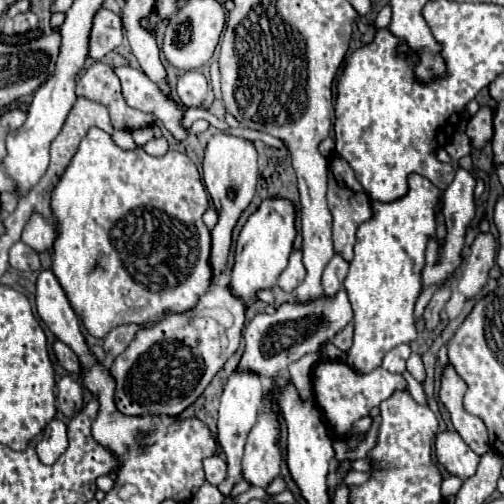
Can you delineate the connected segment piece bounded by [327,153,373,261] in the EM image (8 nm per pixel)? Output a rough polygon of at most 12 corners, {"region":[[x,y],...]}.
{"region":[[329,153],[335,253],[353,259],[371,199],[339,153]]}

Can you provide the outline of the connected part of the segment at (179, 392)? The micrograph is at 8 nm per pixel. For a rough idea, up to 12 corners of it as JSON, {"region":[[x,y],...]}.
{"region":[[213,285],[115,357],[119,413],[177,417],[239,349]]}

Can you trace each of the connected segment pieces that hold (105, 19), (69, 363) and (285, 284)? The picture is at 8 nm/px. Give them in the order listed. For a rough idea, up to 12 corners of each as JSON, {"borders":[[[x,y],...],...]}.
{"borders":[[[99,9],[87,57],[99,61],[123,39],[119,15]],[[55,341],[53,349],[67,371],[81,371],[77,357],[65,343]],[[301,249],[293,251],[279,287],[293,293],[305,279]]]}

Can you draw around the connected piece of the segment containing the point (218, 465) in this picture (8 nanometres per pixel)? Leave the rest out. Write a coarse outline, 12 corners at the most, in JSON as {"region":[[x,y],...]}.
{"region":[[219,455],[203,461],[211,485],[227,477],[227,463]]}

